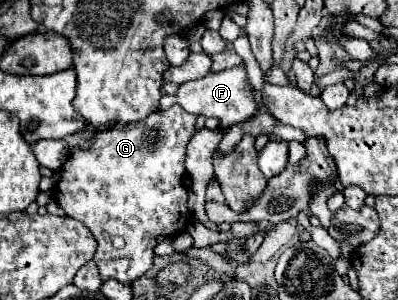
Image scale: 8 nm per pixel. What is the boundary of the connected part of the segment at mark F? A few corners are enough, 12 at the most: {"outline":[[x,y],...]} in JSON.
{"outline":[[243,65],[163,95],[223,127],[257,113]]}

